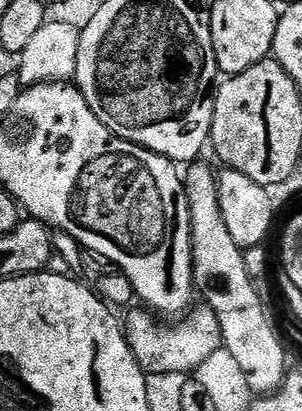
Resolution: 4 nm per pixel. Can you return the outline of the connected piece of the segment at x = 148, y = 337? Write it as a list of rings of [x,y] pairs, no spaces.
[[[202,303],[199,306],[199,309],[191,308],[185,316],[173,323],[159,319],[153,312],[142,307],[135,308],[130,311],[135,313],[124,317],[126,341],[130,344],[130,350],[133,351],[141,369],[147,374],[176,372],[190,375],[200,368],[210,355],[223,348],[222,332],[216,315],[209,305]]]

